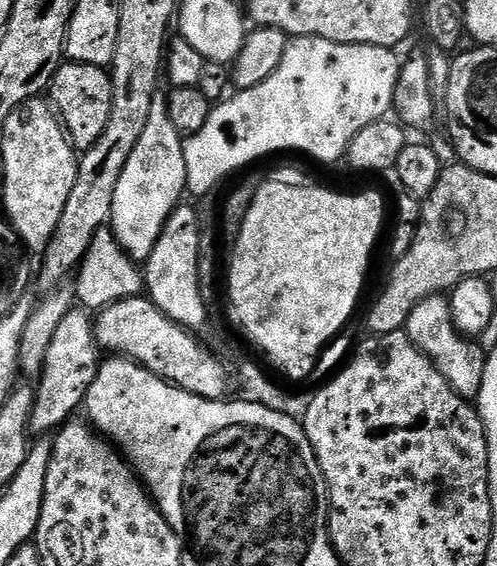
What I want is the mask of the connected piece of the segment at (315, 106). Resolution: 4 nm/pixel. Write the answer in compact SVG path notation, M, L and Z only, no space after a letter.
M291 38L285 48L285 56L281 56L281 64L277 64L277 72L269 76L269 80L264 80L257 84L257 88L245 88L244 90L232 93L224 97L223 101L212 105L209 120L205 120L205 128L201 132L186 135L183 143L183 155L185 156L185 172L187 173L186 193L191 194L198 200L208 197L207 194L222 178L227 178L230 174L235 174L238 170L246 168L250 162L255 162L258 158L267 158L270 154L275 154L278 150L300 150L303 154L308 154L311 158L316 158L319 162L335 162L346 155L349 144L361 128L369 128L369 124L386 119L392 113L395 105L395 89L399 79L399 68L401 58L398 58L396 51L389 46L370 46L369 44L337 44L333 40L321 40L320 38Z

